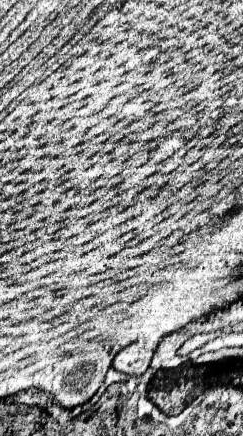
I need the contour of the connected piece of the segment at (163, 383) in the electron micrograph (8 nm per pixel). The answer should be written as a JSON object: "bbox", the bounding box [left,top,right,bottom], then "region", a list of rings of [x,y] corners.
{"bbox":[147,361,221,415],"region":[[[185,361],[175,369],[161,369],[151,377],[147,397],[167,415],[179,415],[189,401],[201,395],[209,385],[221,383],[211,365]]]}

